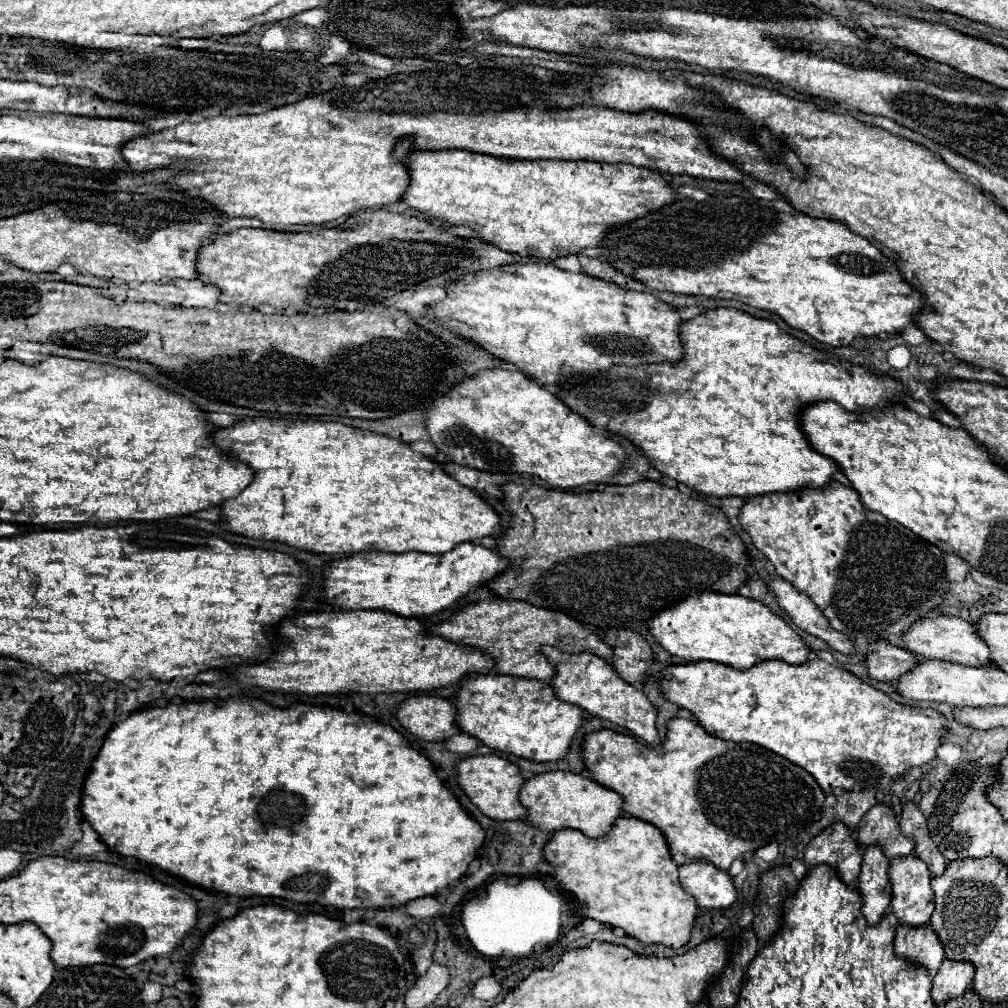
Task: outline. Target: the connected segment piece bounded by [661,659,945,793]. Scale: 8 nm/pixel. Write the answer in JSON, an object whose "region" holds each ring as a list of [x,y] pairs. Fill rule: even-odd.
{"region":[[[809,659],[801,665],[789,665],[789,663],[783,663],[783,661],[763,661],[763,663],[757,663],[753,665],[751,669],[745,669],[745,671],[739,671],[739,669],[733,669],[733,667],[725,667],[721,663],[709,663],[709,661],[703,661],[703,663],[677,663],[677,665],[669,665],[661,671],[663,675],[663,681],[661,681],[661,693],[665,695],[667,701],[687,709],[693,713],[693,717],[699,721],[699,725],[711,733],[713,737],[721,737],[721,739],[727,739],[727,741],[735,741],[735,743],[755,743],[759,747],[765,747],[785,759],[789,759],[791,763],[799,765],[801,769],[805,769],[807,773],[813,775],[813,779],[819,783],[819,787],[825,791],[825,793],[831,793],[831,789],[841,789],[841,791],[855,791],[855,789],[863,789],[867,781],[871,779],[877,779],[877,773],[879,775],[889,775],[889,777],[899,777],[899,775],[905,775],[911,767],[923,767],[927,765],[931,759],[935,759],[935,749],[941,745],[941,731],[943,731],[943,725],[945,725],[945,719],[943,715],[939,715],[937,711],[933,709],[923,709],[923,707],[911,707],[911,705],[901,705],[901,703],[895,703],[891,697],[887,697],[885,693],[873,689],[871,685],[863,683],[859,677],[855,677],[853,673],[845,671],[843,667],[837,667],[837,665],[829,665],[821,659]]]}

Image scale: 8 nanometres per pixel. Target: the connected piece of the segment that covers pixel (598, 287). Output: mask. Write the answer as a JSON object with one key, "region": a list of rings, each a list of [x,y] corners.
{"region":[[[515,261],[515,263],[509,263],[509,265],[495,267],[495,269],[481,269],[481,271],[475,271],[473,275],[475,277],[469,283],[465,279],[459,279],[455,283],[445,285],[447,297],[443,301],[431,303],[427,307],[427,315],[435,317],[435,323],[439,327],[453,331],[459,337],[473,341],[475,345],[479,345],[483,351],[491,353],[493,357],[515,365],[519,371],[523,371],[529,379],[533,379],[539,385],[557,385],[569,375],[591,375],[591,373],[597,373],[601,369],[609,369],[611,365],[643,365],[643,363],[659,363],[659,361],[665,361],[665,359],[673,363],[673,361],[677,361],[677,357],[683,357],[681,355],[683,349],[681,349],[681,341],[679,341],[681,317],[671,305],[663,303],[661,299],[657,299],[651,293],[627,291],[627,289],[623,289],[615,283],[609,283],[609,281],[603,281],[603,279],[597,279],[597,277],[589,277],[585,273],[567,273],[567,271],[557,269],[553,263],[533,263],[533,261],[523,261],[521,263],[521,261]]]}

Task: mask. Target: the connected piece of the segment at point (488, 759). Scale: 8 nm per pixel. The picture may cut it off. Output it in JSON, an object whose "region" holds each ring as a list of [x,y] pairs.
{"region":[[[473,755],[455,763],[455,773],[459,787],[465,791],[469,801],[479,807],[483,815],[497,821],[513,821],[513,819],[523,819],[527,815],[527,811],[517,799],[517,793],[523,785],[523,777],[517,765],[509,763],[507,759],[497,755]]]}

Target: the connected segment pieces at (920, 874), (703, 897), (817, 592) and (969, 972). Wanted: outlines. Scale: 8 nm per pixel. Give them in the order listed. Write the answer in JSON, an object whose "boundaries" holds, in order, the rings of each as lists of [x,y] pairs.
{"boundaries":[[[[897,857],[897,861],[891,861],[889,867],[889,877],[893,883],[893,899],[891,899],[891,913],[899,919],[901,925],[925,925],[935,909],[933,901],[933,889],[931,889],[931,873],[927,865],[917,857]]],[[[691,861],[679,867],[683,889],[693,895],[699,909],[725,909],[737,899],[735,885],[727,871],[707,861]]],[[[837,481],[821,489],[803,487],[797,491],[749,497],[739,511],[739,523],[751,537],[751,543],[773,563],[775,573],[807,593],[829,625],[851,639],[865,637],[879,641],[903,635],[917,619],[931,615],[947,589],[941,561],[943,551],[939,547],[917,537],[903,525],[889,521],[881,513],[867,511],[857,491]]],[[[945,959],[933,977],[931,997],[935,1003],[943,1003],[949,997],[959,997],[965,993],[969,983],[973,981],[973,965],[969,961],[953,961]]]]}

